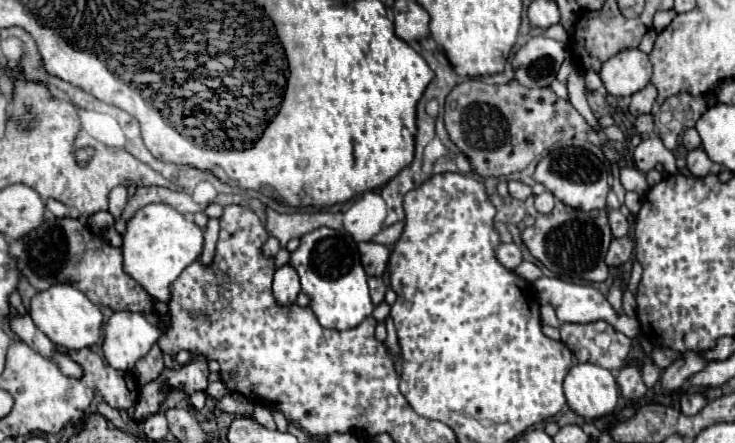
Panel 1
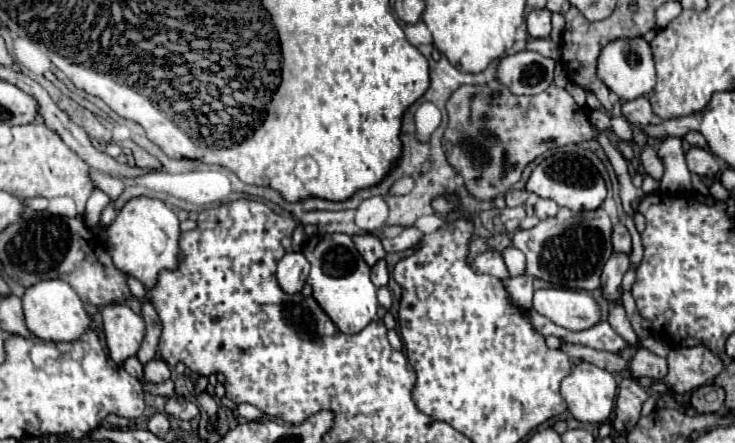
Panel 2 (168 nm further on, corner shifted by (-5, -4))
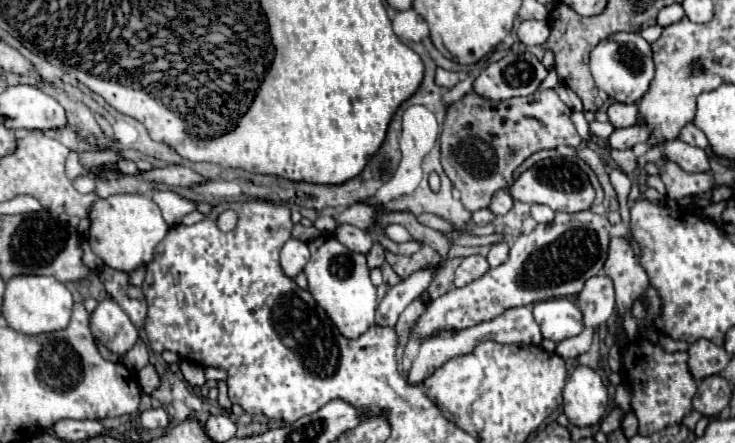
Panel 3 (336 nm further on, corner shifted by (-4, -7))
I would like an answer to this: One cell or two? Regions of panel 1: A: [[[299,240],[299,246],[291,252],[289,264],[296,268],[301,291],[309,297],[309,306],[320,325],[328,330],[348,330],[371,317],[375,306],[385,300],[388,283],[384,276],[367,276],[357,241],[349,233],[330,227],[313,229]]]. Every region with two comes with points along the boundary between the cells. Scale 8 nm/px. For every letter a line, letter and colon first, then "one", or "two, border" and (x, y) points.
A: two, border (369, 276), (366, 280), (368, 292), (371, 301), (375, 305)

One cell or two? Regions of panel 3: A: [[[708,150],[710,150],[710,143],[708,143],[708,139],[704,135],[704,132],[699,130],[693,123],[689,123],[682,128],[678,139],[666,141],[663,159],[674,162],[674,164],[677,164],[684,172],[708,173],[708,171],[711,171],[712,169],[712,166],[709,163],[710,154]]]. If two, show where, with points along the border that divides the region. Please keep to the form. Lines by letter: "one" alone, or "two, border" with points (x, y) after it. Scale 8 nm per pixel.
A: two, border (678, 139), (693, 145), (707, 151)

